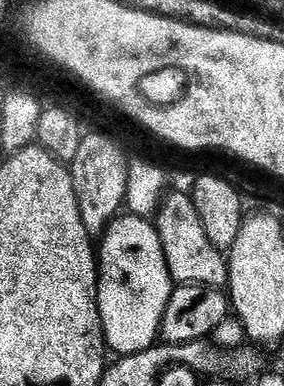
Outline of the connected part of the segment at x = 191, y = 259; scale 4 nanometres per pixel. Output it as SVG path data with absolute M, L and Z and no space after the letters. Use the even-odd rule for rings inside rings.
M165 193L154 213L154 225L168 274L173 283L202 282L206 286L223 287L226 282L226 258L219 246L214 245L200 223L198 212L187 193Z

